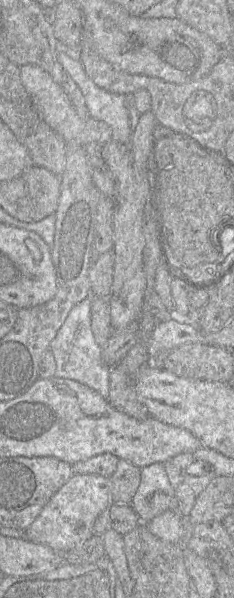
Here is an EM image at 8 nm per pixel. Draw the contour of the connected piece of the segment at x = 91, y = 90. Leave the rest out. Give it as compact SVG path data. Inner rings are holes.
M62 47L58 50L57 59L82 92L90 117L109 125L112 129L112 140L129 148L134 130L130 125L129 112L126 106L127 95L111 93L97 86L86 74L80 60L72 58Z

